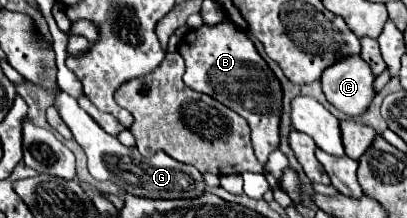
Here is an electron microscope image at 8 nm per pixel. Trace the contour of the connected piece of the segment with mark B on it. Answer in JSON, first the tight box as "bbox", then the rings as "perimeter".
{"bbox":[179,23,283,165],"perimeter":[[[219,23],[219,25],[203,25],[199,29],[191,29],[185,33],[185,37],[179,43],[179,53],[185,59],[185,75],[183,81],[187,87],[207,93],[225,107],[233,109],[235,113],[243,115],[243,119],[251,127],[251,141],[255,149],[255,157],[265,165],[269,159],[269,153],[279,147],[279,123],[283,113],[283,89],[275,73],[269,69],[267,61],[257,53],[255,43],[247,37],[245,31],[241,31],[235,23]]]}

